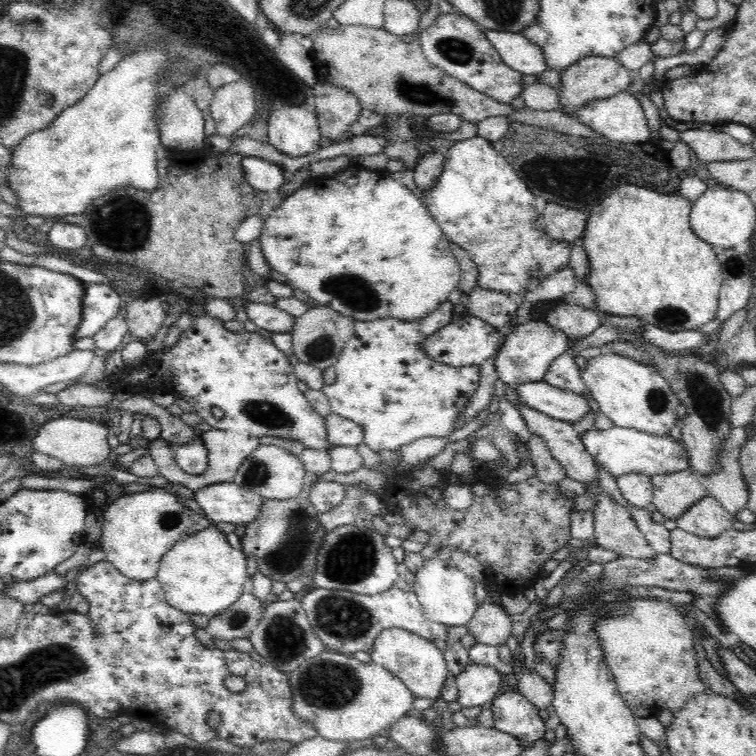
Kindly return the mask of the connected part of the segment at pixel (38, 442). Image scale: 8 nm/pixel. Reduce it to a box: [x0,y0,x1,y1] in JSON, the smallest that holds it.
[32,417,112,467]

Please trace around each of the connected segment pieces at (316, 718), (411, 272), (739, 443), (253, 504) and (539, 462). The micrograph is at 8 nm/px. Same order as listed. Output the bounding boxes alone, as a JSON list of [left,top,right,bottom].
[[288,650,416,744],[259,164,461,321],[696,427,749,516],[194,481,265,525],[527,433,567,484]]

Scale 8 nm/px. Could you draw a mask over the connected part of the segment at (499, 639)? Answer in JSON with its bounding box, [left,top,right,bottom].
[467,600,514,646]

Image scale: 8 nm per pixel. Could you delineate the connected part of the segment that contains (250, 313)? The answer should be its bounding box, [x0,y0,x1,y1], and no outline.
[242,302,296,333]

